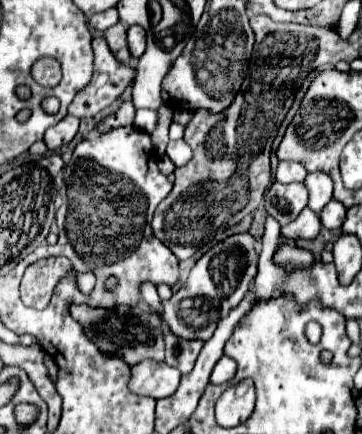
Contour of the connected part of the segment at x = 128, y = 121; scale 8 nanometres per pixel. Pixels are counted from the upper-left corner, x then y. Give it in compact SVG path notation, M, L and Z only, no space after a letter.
M123 101L123 105L121 105L115 113L99 119L97 125L95 125L95 129L97 129L99 133L107 133L107 131L117 129L117 127L123 127L123 125L132 125L134 117L135 107L133 103L131 103L131 101Z

